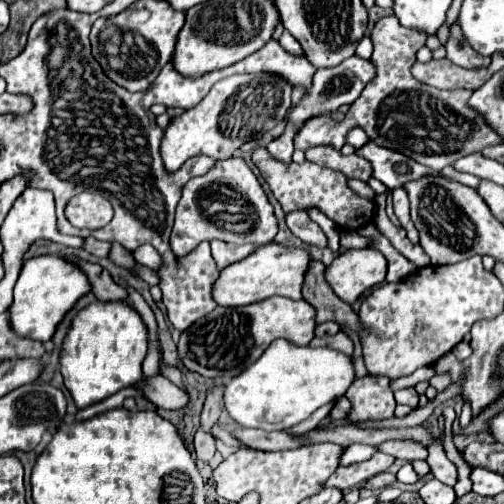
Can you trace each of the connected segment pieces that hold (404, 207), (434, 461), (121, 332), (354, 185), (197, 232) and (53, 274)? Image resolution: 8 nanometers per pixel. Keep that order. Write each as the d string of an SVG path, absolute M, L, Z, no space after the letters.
M394 189L391 191L392 200L393 200L393 209L395 209L395 215L401 223L401 227L405 229L407 237L411 243L419 243L419 233L409 217L409 199L407 199L407 191L403 189Z
M440 416L438 419L438 425L440 430L442 430L441 436L435 440L435 443L432 443L428 448L429 455L426 459L428 465L430 466L430 471L433 471L433 475L441 481L441 483L445 483L445 485L449 485L449 487L453 487L455 483L457 483L457 467L447 459L447 455L445 455L445 450L443 448L444 441L444 418Z
M97 301L79 311L61 347L61 375L77 409L99 403L119 389L135 385L141 379L147 349L147 327L127 303Z
M349 179L349 187L351 187L351 189L355 189L357 194L361 197L374 199L374 191L367 182L363 182L357 179Z
M231 157L217 161L217 165L207 175L195 177L183 187L175 225L171 231L171 251L175 253L175 257L185 257L201 241L213 239L235 245L253 243L259 247L271 243L275 235L277 219L263 187L241 157Z
M45 253L33 259L27 259L21 275L15 285L15 299L9 309L11 327L17 335L31 337L37 341L49 341L57 329L57 325L63 321L67 311L73 309L73 305L91 291L87 275L81 271L79 265L69 261L67 257L59 253Z

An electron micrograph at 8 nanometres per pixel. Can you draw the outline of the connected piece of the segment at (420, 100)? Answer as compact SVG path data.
M389 15L375 23L369 37L373 41L371 63L375 65L375 77L365 85L359 99L353 101L343 121L333 121L329 115L309 119L297 131L295 149L307 151L317 145L331 145L341 149L347 143L347 133L353 127L361 127L377 145L409 155L417 163L441 171L443 167L453 165L455 159L483 151L485 147L503 141L487 127L487 123L483 123L483 119L479 119L479 115L475 115L475 111L471 111L471 107L467 107L471 91L441 91L419 83L411 75L415 55L425 45L423 35L403 31L395 15Z

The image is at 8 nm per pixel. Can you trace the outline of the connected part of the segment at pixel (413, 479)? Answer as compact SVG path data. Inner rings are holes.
M408 462L405 467L401 467L401 469L399 469L397 479L399 479L399 483L417 483L421 477L413 471L412 464Z

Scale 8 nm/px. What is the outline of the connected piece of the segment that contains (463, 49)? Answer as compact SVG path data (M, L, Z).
M455 25L451 27L451 37L449 37L445 49L447 49L447 59L465 69L489 67L489 63L491 63L491 57L475 55L475 51L471 51L467 47L467 43L463 43L463 37L459 35L459 27L455 27Z

